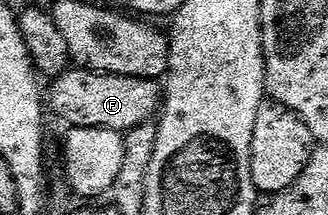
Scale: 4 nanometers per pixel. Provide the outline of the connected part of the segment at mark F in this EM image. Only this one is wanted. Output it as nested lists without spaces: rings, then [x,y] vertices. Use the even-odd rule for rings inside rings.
[[[69,68],[59,78],[50,83],[51,91],[46,91],[45,98],[49,110],[56,114],[68,127],[81,129],[109,129],[126,132],[141,124],[152,121],[160,113],[165,97],[160,83],[154,78],[130,78],[116,74],[94,74],[91,70]]]

